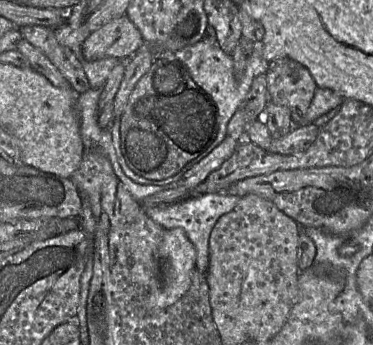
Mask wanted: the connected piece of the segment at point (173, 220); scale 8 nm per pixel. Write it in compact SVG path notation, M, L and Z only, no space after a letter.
M210 193L200 197L181 200L170 205L144 207L146 214L165 230L181 228L196 249L196 268L206 274L209 267L209 239L210 234L221 216L232 211L241 197L225 193Z

